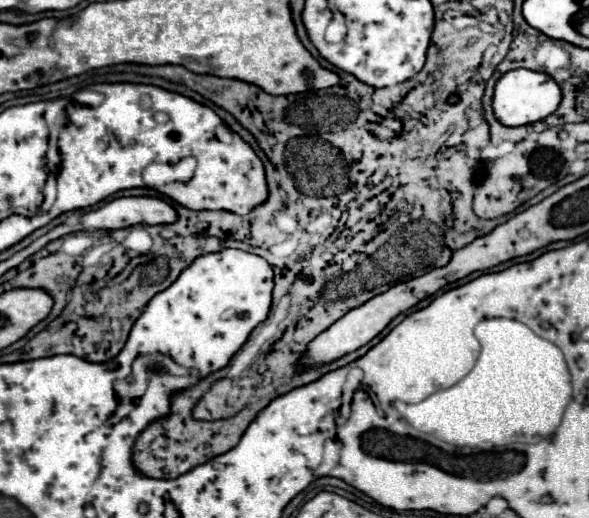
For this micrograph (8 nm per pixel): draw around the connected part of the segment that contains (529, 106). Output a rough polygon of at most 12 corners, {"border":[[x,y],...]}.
{"border":[[514,69],[494,91],[494,115],[508,127],[552,115],[558,83],[542,71]]}

